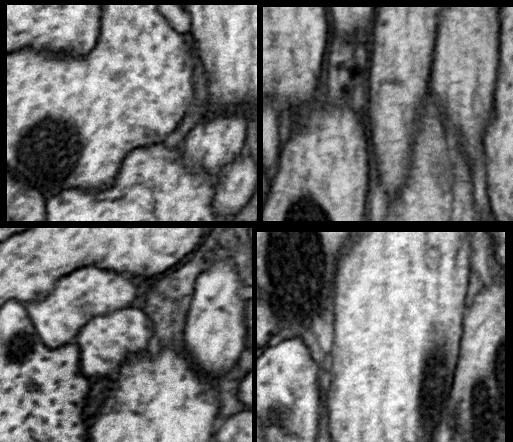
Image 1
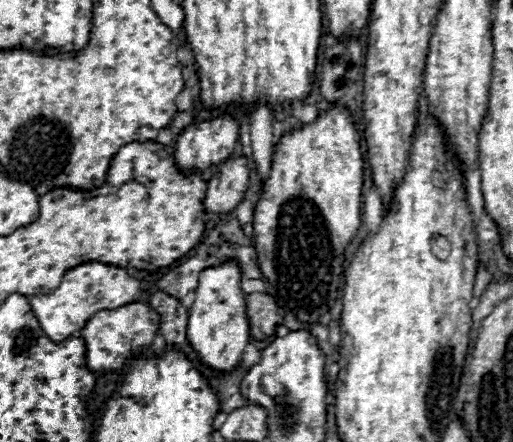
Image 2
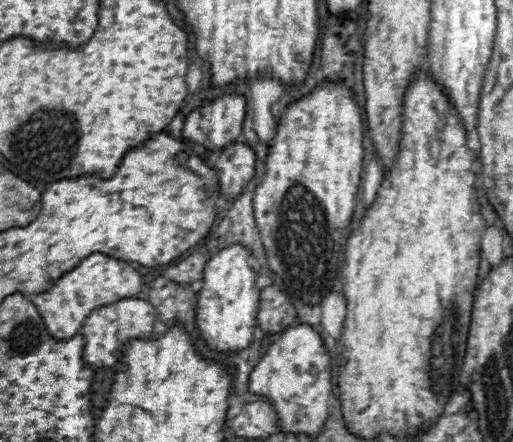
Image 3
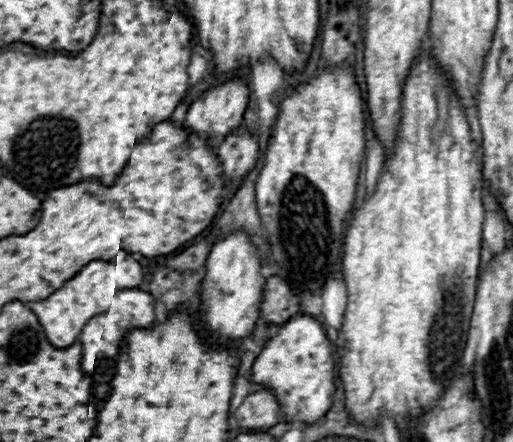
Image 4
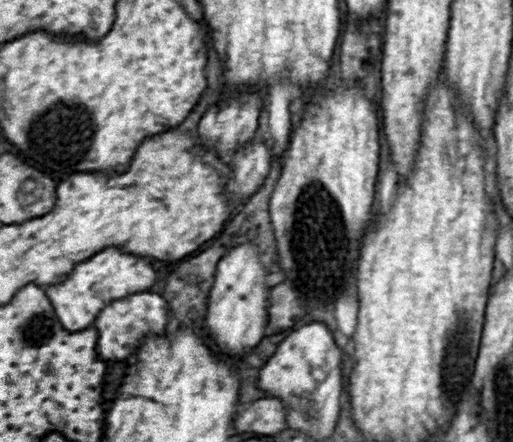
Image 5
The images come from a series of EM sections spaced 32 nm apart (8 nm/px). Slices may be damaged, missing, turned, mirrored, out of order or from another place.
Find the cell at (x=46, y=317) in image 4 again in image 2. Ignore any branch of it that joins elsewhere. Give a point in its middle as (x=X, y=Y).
(x=91, y=287)

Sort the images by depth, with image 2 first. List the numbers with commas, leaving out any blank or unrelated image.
2, 1, 5, 3, 4

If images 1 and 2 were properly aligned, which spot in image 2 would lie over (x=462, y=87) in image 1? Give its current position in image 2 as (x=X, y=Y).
(x=456, y=80)

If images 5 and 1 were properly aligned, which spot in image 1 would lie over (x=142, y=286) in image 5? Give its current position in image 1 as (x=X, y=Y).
(x=123, y=300)

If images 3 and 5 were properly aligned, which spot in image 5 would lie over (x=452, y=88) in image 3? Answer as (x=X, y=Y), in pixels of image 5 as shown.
(x=470, y=87)

